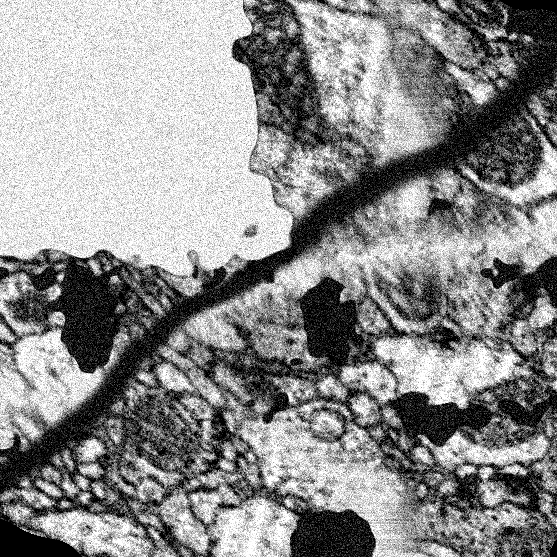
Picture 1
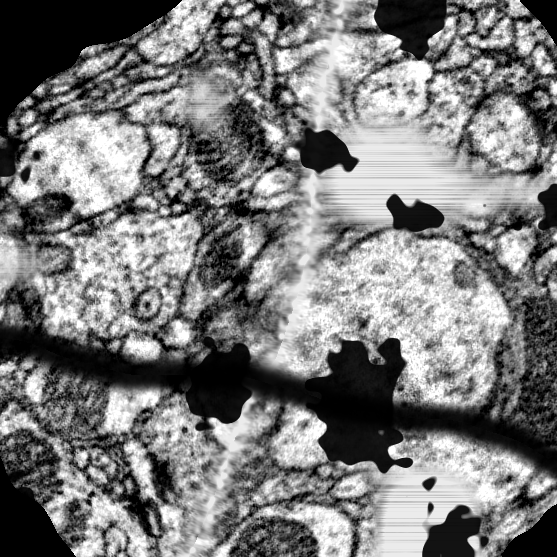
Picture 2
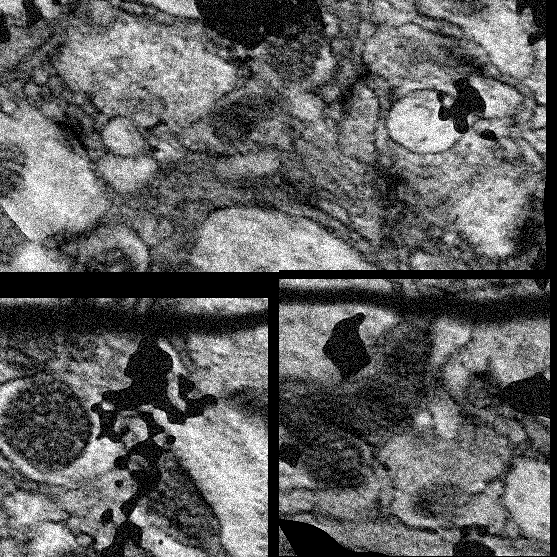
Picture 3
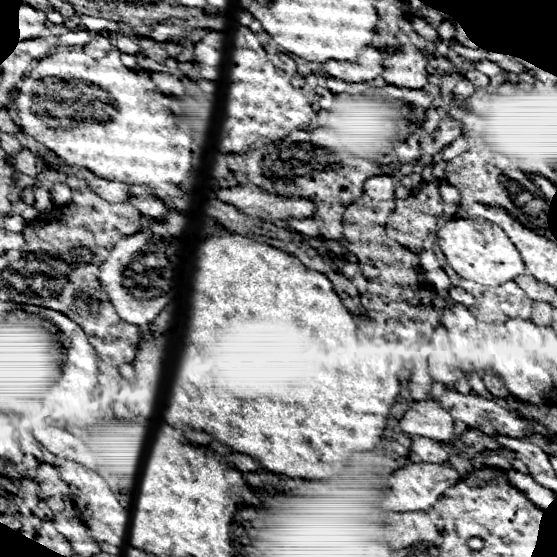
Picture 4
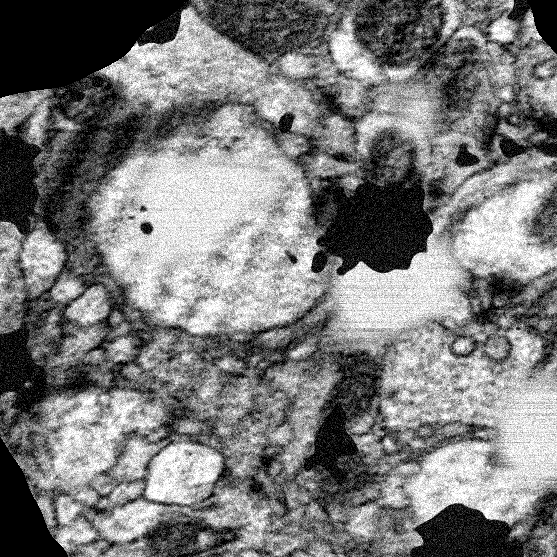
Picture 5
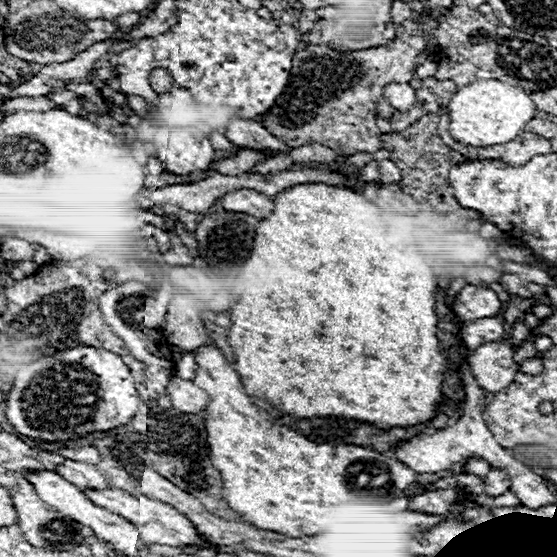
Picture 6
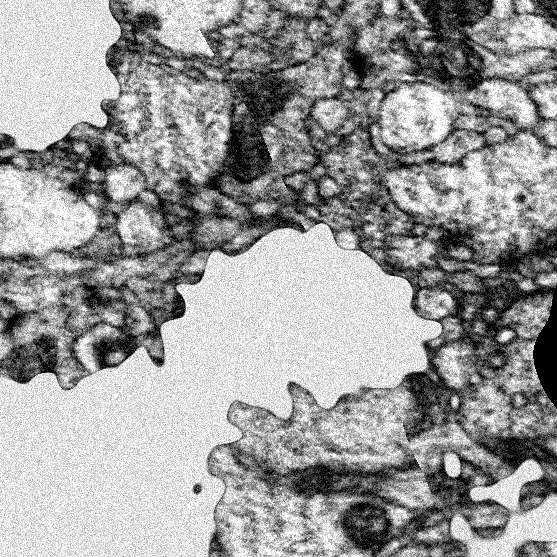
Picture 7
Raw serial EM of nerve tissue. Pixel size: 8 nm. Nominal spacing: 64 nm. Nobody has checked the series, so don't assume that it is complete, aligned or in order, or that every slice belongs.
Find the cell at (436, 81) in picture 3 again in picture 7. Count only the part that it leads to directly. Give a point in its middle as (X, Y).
(506, 99)

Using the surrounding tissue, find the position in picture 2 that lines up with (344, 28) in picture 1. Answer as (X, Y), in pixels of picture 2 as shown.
(511, 470)

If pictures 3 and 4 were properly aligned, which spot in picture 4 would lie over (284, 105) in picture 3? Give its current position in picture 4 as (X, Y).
(351, 171)

